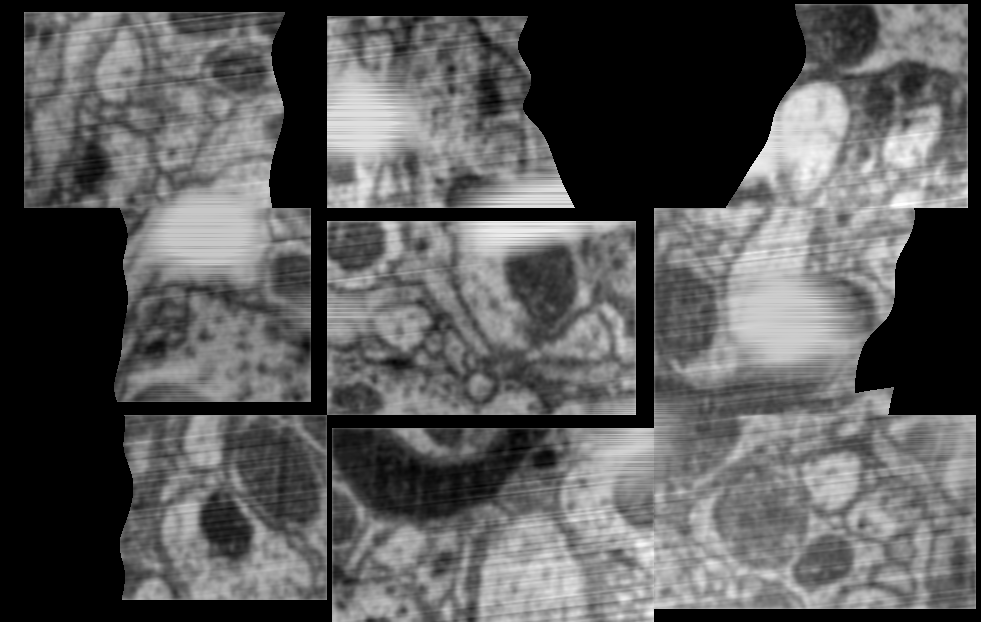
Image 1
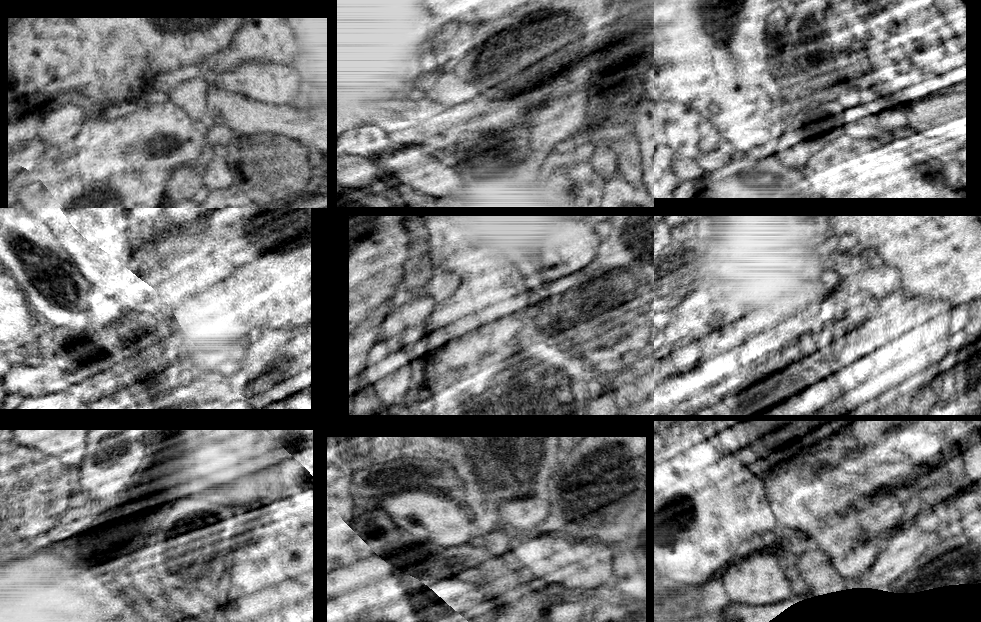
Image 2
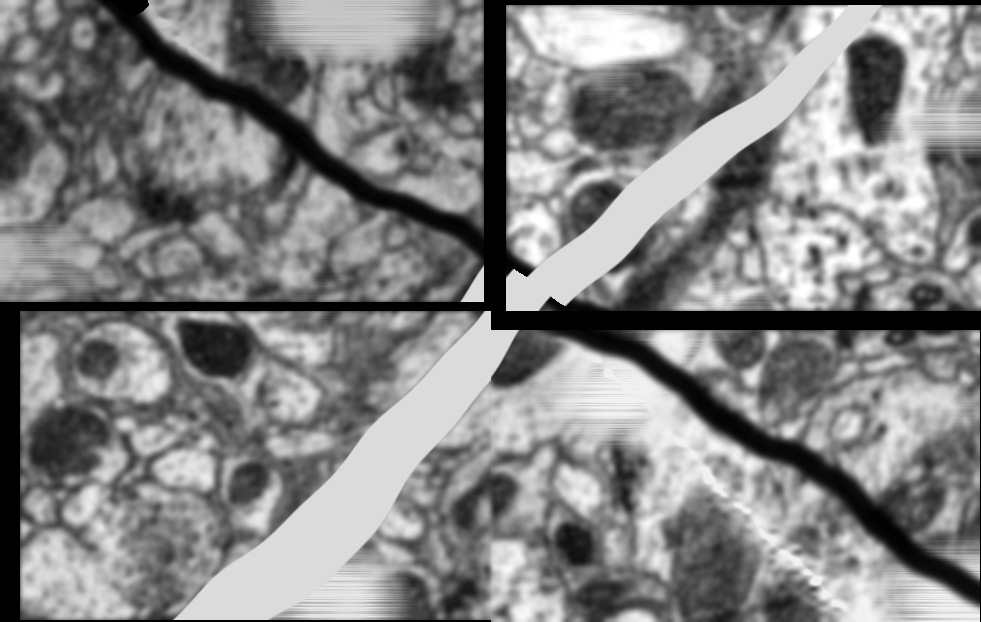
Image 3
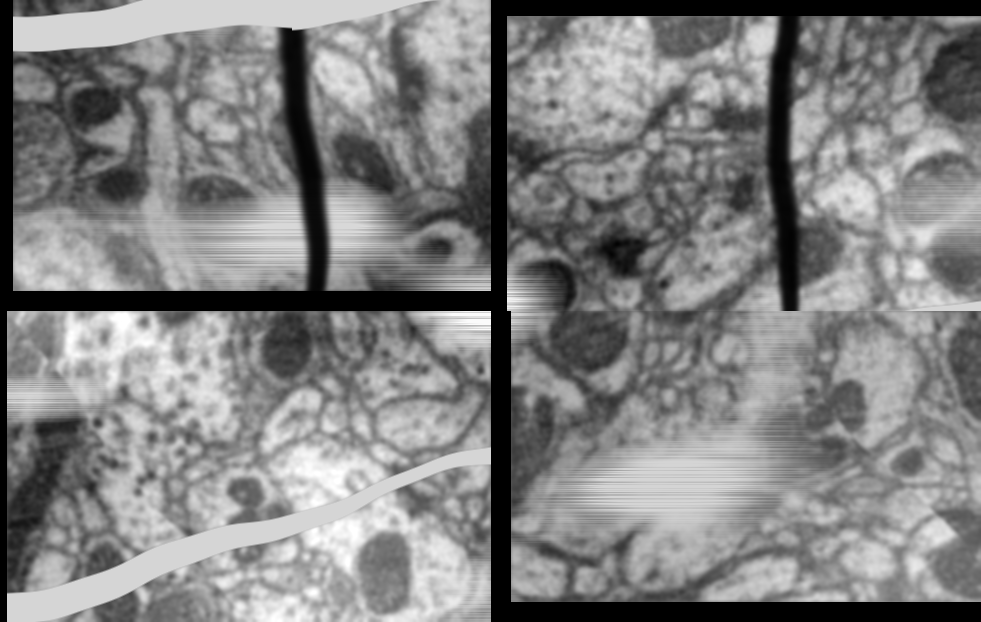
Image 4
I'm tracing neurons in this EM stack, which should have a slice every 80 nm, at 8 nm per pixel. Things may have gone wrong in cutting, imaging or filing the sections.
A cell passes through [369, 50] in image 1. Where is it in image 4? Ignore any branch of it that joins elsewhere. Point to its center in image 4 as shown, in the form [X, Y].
[606, 184]

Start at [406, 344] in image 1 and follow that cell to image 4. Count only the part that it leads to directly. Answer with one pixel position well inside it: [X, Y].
[344, 80]

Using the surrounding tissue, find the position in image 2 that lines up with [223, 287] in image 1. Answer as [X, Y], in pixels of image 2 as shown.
[215, 616]

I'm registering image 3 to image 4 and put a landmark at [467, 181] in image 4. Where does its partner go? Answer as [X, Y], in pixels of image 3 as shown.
[664, 573]

